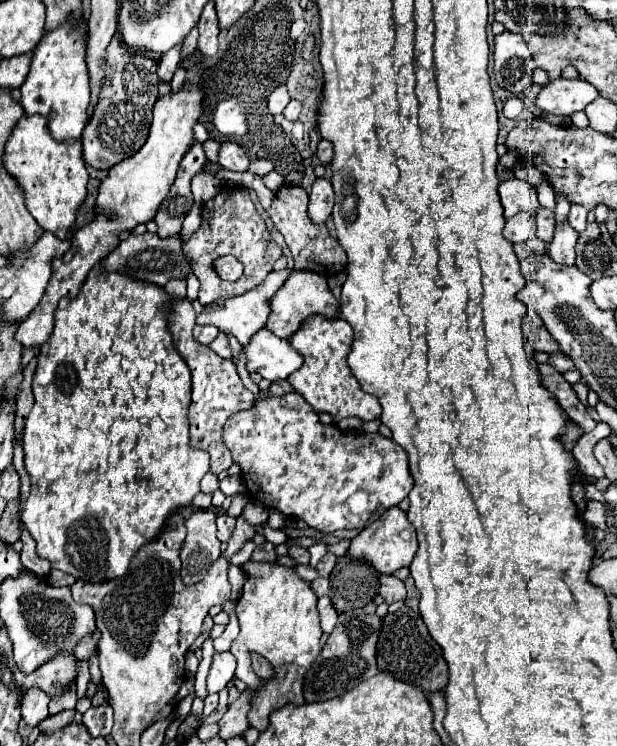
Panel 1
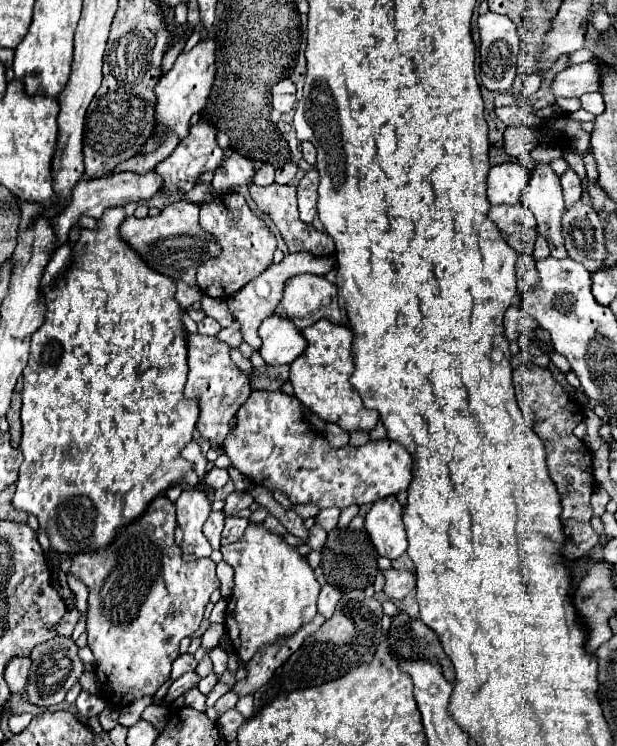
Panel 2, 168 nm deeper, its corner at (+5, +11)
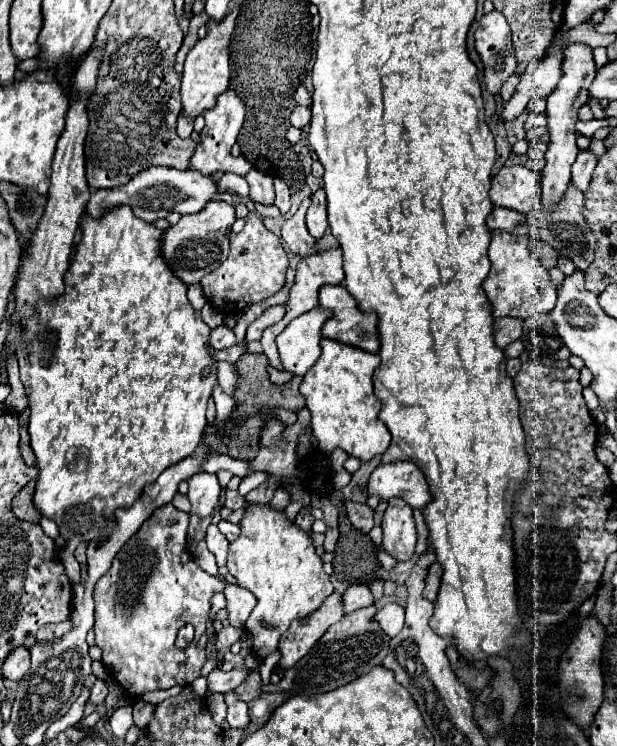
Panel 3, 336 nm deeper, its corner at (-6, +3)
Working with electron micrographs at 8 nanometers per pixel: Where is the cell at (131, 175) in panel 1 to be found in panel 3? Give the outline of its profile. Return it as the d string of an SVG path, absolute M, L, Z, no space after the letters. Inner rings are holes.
M238 10L228 14L222 22L208 22L208 36L204 40L198 40L196 46L188 52L182 72L182 106L184 114L188 118L202 116L208 108L216 106L218 96L229 88L230 82L230 42L234 32L234 20L238 16Z

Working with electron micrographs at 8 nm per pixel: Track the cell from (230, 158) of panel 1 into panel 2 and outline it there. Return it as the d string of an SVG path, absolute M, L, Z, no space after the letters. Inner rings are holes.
M233 152L233 154L225 160L225 166L215 170L215 178L213 178L211 184L213 184L213 188L215 188L219 194L225 194L229 188L247 186L253 176L255 176L253 162L247 160L247 158L243 158L243 156L237 154L237 152Z

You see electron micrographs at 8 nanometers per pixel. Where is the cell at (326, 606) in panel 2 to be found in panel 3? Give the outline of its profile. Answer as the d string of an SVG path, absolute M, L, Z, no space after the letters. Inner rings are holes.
M354 584L342 592L342 604L344 604L344 614L348 614L358 608L374 604L374 598L366 584Z

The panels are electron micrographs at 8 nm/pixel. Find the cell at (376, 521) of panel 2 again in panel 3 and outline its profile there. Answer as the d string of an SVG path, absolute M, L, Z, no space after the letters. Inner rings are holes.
M402 498L388 500L388 508L382 518L382 530L382 548L392 558L396 558L398 562L406 562L414 556L416 525L413 509Z

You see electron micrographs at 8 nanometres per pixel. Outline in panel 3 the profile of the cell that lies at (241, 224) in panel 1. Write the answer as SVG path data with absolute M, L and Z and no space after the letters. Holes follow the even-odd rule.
M248 212L246 226L240 234L230 232L230 256L222 266L208 276L202 278L202 290L206 300L224 314L238 314L244 312L250 304L262 302L276 294L286 282L288 270L288 256L282 246L280 236L272 234L262 218L254 212Z

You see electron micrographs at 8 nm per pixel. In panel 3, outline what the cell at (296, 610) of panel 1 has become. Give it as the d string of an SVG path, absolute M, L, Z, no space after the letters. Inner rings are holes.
M246 506L246 516L240 522L242 534L236 542L230 544L228 554L228 570L236 576L238 586L250 590L256 596L256 608L252 610L250 618L246 620L246 632L252 636L252 654L256 654L260 660L268 658L276 648L280 636L288 630L292 620L300 620L310 616L316 608L322 606L322 602L334 592L332 582L328 574L322 570L322 560L316 554L310 534L302 532L296 524L290 524L284 516L284 512L272 510L270 506Z

